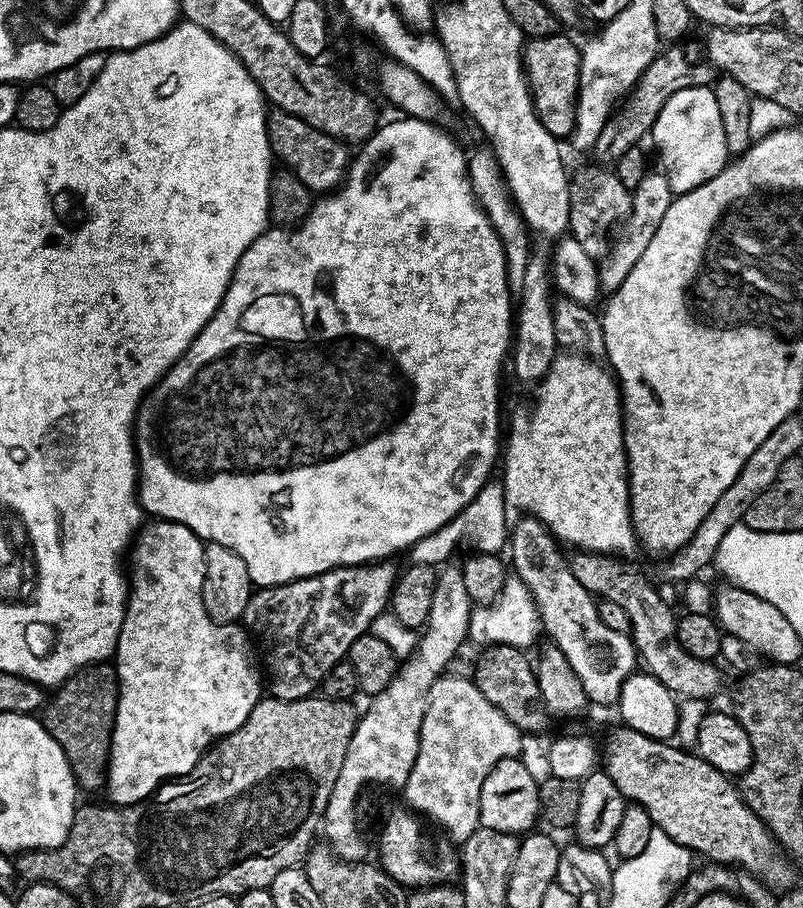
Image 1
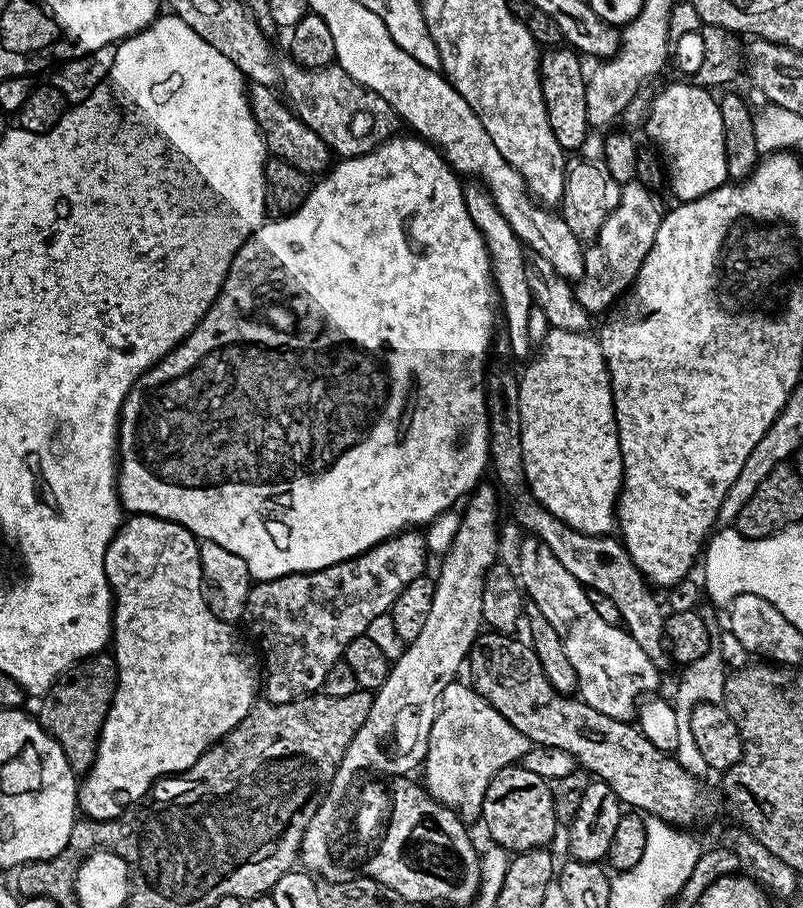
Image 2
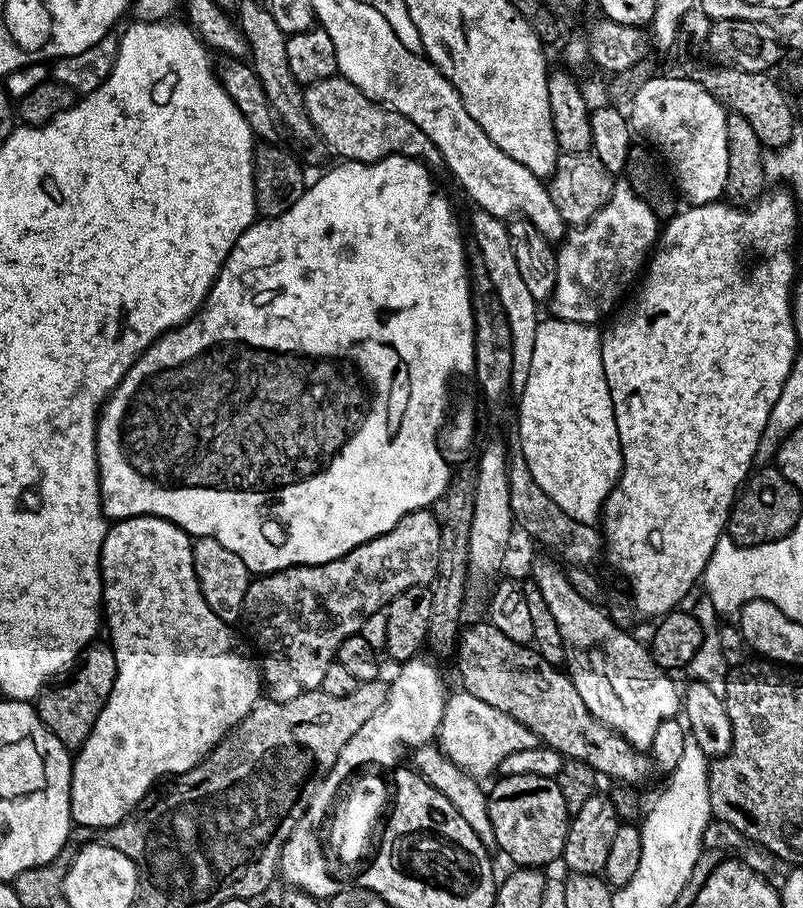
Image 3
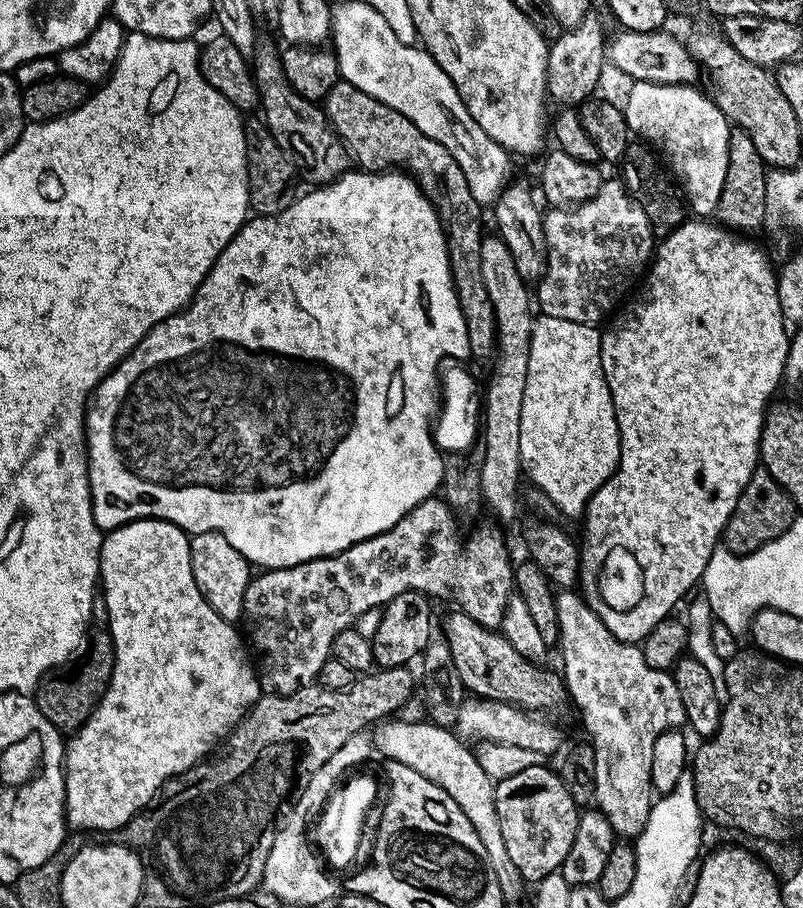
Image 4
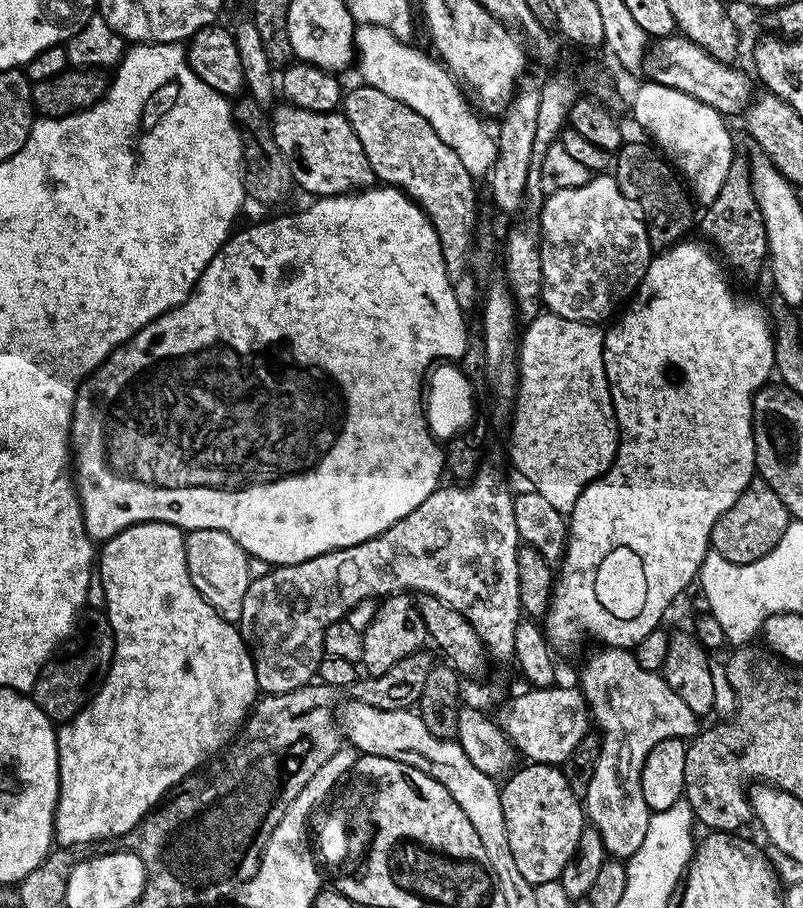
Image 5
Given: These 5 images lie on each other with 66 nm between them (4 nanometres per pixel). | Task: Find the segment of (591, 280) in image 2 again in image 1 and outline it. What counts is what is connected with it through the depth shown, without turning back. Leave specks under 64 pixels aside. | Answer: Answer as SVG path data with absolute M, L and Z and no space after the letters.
M649 172L644 176L638 187L633 189L632 206L627 216L624 218L611 246L609 253L602 259L597 267L599 274L600 289L603 293L611 294L616 292L622 282L626 280L626 275L630 274L638 259L642 258L643 251L654 238L655 231L658 230L659 223L665 217L666 210L671 206L674 193L669 188L668 179L662 172Z

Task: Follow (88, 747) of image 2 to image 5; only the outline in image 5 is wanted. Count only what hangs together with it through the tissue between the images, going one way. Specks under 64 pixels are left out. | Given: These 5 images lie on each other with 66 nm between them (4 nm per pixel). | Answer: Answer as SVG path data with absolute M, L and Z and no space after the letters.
M99 607L91 608L81 611L76 621L74 632L76 644L69 643L63 649L64 660L53 658L40 667L30 693L37 706L54 722L67 722L74 719L92 699L112 664L112 655L116 649L112 623L108 621L107 611Z

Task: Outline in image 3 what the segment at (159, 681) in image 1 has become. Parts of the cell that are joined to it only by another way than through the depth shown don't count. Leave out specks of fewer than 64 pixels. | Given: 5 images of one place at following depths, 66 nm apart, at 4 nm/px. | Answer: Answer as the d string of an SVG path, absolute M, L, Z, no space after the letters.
M131 516L128 520L115 521L109 527L106 538L102 542L102 550L100 551L100 582L102 585L102 612L106 617L106 632L110 637L110 643L112 649L116 652L116 677L114 678L114 690L110 690L110 698L106 698L106 706L102 706L102 714L98 714L98 722L94 722L94 730L90 730L90 734L86 738L86 742L81 744L78 751L75 753L72 761L72 781L70 782L70 810L72 811L72 822L73 825L79 826L80 824L84 828L101 828L101 830L107 830L116 827L118 824L124 823L126 817L139 805L140 801L145 796L149 795L153 791L154 785L161 778L175 777L177 774L182 772L189 772L190 769L198 763L199 760L203 760L229 732L232 731L236 725L242 722L242 718L246 718L246 714L250 714L250 710L256 704L257 700L261 699L262 696L262 673L258 667L257 661L252 660L248 656L240 656L240 648L236 645L236 636L232 633L233 629L226 623L222 618L218 618L218 614L214 614L214 610L210 610L210 606L206 606L206 598L200 593L200 587L198 586L198 578L196 577L196 571L194 570L194 558L192 557L192 546L194 540L193 537L189 536L188 533L183 532L177 524L170 523L169 520L163 520L157 516Z

